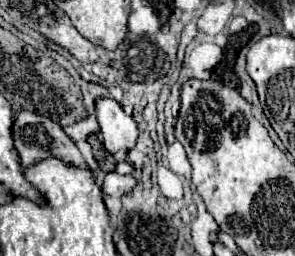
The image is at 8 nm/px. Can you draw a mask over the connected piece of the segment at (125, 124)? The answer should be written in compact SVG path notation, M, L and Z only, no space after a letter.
M96 98L96 118L100 124L102 144L110 154L118 150L130 150L136 144L138 128L134 118L128 116L112 98Z

